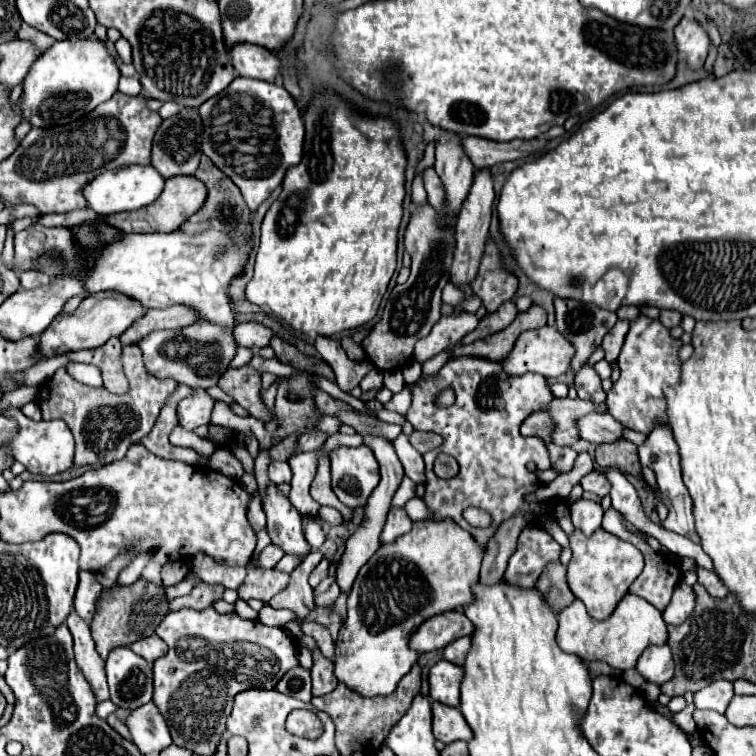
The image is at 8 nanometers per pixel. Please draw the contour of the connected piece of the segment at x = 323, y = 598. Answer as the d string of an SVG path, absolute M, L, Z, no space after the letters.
M333 583L325 593L321 593L321 595L315 597L315 603L317 603L317 605L333 605L335 599L339 597L339 593L341 593L341 589L335 587L335 583Z

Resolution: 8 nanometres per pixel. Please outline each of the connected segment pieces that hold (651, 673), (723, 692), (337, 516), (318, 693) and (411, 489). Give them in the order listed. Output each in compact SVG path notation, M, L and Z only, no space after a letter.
M667 645L663 647L647 647L647 651L643 651L643 655L639 657L635 669L637 673L655 685L663 685L665 681L671 679L673 675L673 659L671 659L671 649Z
M719 681L719 683L711 683L711 687L703 691L697 691L693 699L697 709L713 709L713 711L725 713L731 697L733 697L733 683Z
M321 507L321 509L319 509L319 517L321 517L327 525L331 525L331 527L337 527L337 525L343 523L343 515L341 515L337 509L333 509L333 507Z
M313 651L313 667L311 667L311 679L313 679L313 697L323 697L331 693L337 687L337 677L333 673L333 663L321 655L321 651Z
M404 476L402 482L394 494L391 507L403 507L415 493L415 483L407 476Z

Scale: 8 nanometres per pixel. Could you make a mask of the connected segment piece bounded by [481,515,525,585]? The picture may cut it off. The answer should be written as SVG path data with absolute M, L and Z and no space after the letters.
M517 515L497 529L497 533L489 541L487 553L483 557L483 565L481 565L483 585L493 585L503 579L505 569L507 569L507 561L515 553L517 537L523 531L523 527L525 527L525 519Z

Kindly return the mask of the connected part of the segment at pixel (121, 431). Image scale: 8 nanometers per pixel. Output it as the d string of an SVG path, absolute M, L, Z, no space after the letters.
M137 345L123 347L123 371L129 379L129 391L125 395L109 393L105 387L89 387L75 381L65 369L41 385L39 391L39 409L43 419L63 419L73 437L75 437L75 459L77 467L81 465L107 465L117 459L123 459L127 449L151 433L163 405L177 391L173 379L155 379L147 375L141 359L141 349Z

